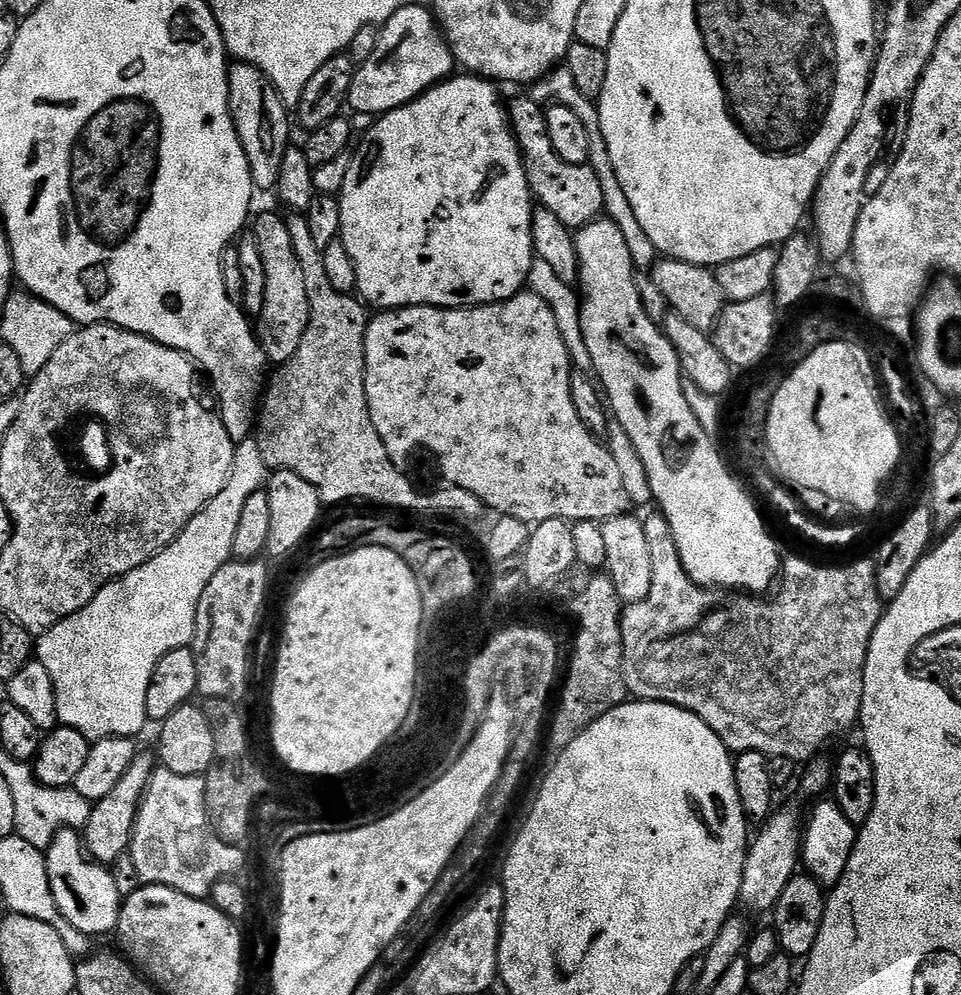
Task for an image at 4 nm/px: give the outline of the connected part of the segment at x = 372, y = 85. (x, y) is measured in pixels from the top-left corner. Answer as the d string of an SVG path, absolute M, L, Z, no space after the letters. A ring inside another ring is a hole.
M405 3L382 25L377 49L356 69L347 102L349 109L369 112L372 118L412 103L454 72L453 47L431 7Z

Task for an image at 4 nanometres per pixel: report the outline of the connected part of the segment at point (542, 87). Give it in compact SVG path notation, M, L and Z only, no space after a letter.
M558 66L546 75L545 79L536 81L531 85L530 95L532 100L541 104L557 102L574 110L578 114L578 118L585 123L586 128L591 130L590 166L598 174L598 182L602 182L604 207L610 213L611 219L615 220L616 225L622 230L622 236L626 238L626 244L630 246L633 265L640 270L651 269L658 259L658 253L654 242L650 242L642 222L638 222L638 218L634 214L634 206L630 206L630 198L626 198L626 190L622 190L622 182L618 182L614 162L610 162L610 150L606 146L605 136L601 131L599 105L578 88L578 84L576 84L574 76L567 66Z

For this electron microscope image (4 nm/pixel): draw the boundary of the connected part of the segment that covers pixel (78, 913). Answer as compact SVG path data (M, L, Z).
M74 828L62 829L46 849L46 859L54 902L58 902L58 910L68 919L70 926L78 929L84 938L115 933L120 927L122 897L113 869L89 857L81 833Z

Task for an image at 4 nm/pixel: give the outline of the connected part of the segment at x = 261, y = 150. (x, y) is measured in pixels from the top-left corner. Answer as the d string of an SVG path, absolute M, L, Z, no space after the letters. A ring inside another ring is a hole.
M236 62L228 69L228 101L242 150L248 159L252 183L257 189L275 189L280 183L280 171L284 165L292 136L292 124L288 121L290 109L280 97L276 83L253 64Z

